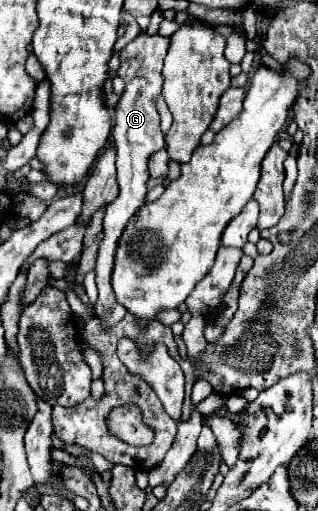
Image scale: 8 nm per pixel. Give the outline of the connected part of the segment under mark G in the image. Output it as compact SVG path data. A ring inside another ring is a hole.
M141 33L137 35L123 51L121 51L121 67L117 75L125 81L125 93L121 95L119 105L115 107L115 147L117 147L117 183L119 183L119 195L113 199L113 203L107 205L107 213L103 219L103 239L99 241L99 251L97 251L97 263L95 263L95 273L97 273L97 291L99 299L93 305L95 307L95 317L101 321L103 329L113 327L125 317L125 307L115 303L115 295L111 289L111 273L113 273L113 261L115 261L115 249L119 243L119 237L123 235L127 223L131 217L137 213L141 203L145 203L145 193L147 193L147 181L149 181L149 171L147 171L147 159L153 151L159 151L165 147L165 135L159 127L159 115L155 109L155 95L161 93L163 87L163 59L167 55L169 47L169 37L161 35L147 35Z

